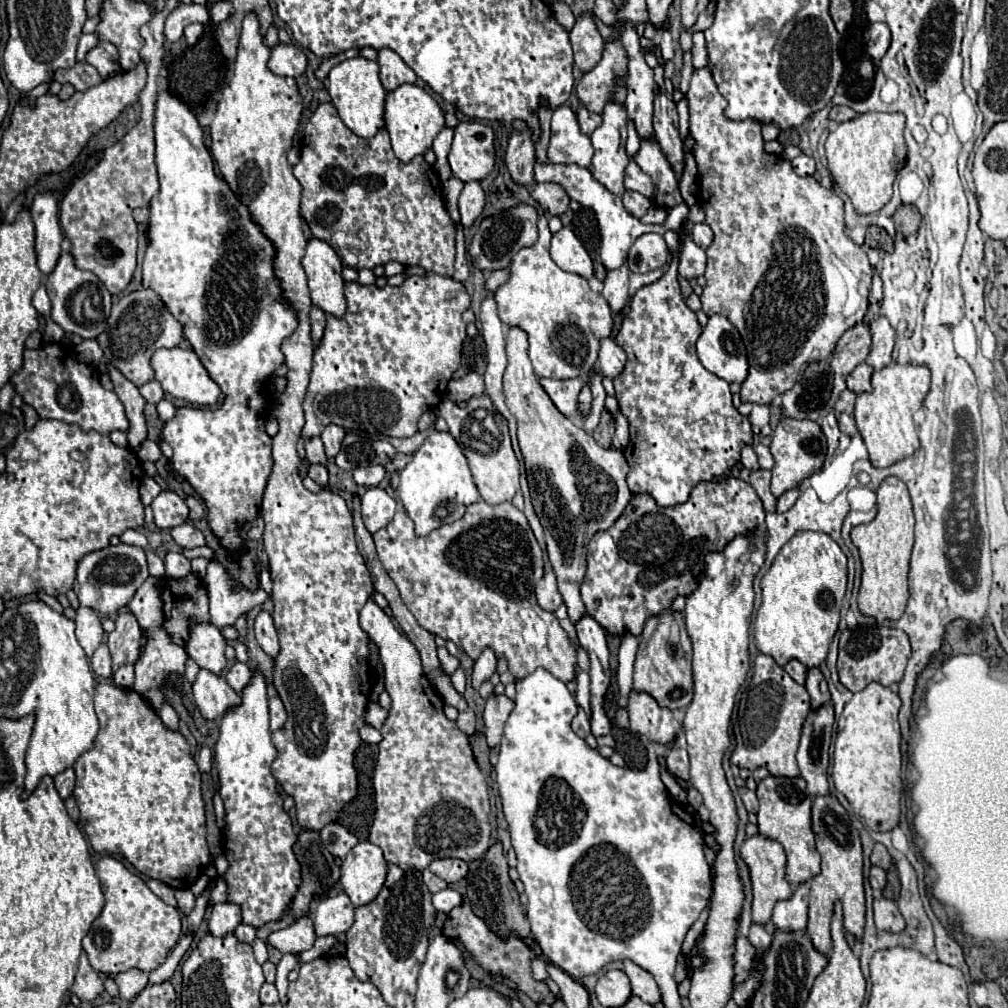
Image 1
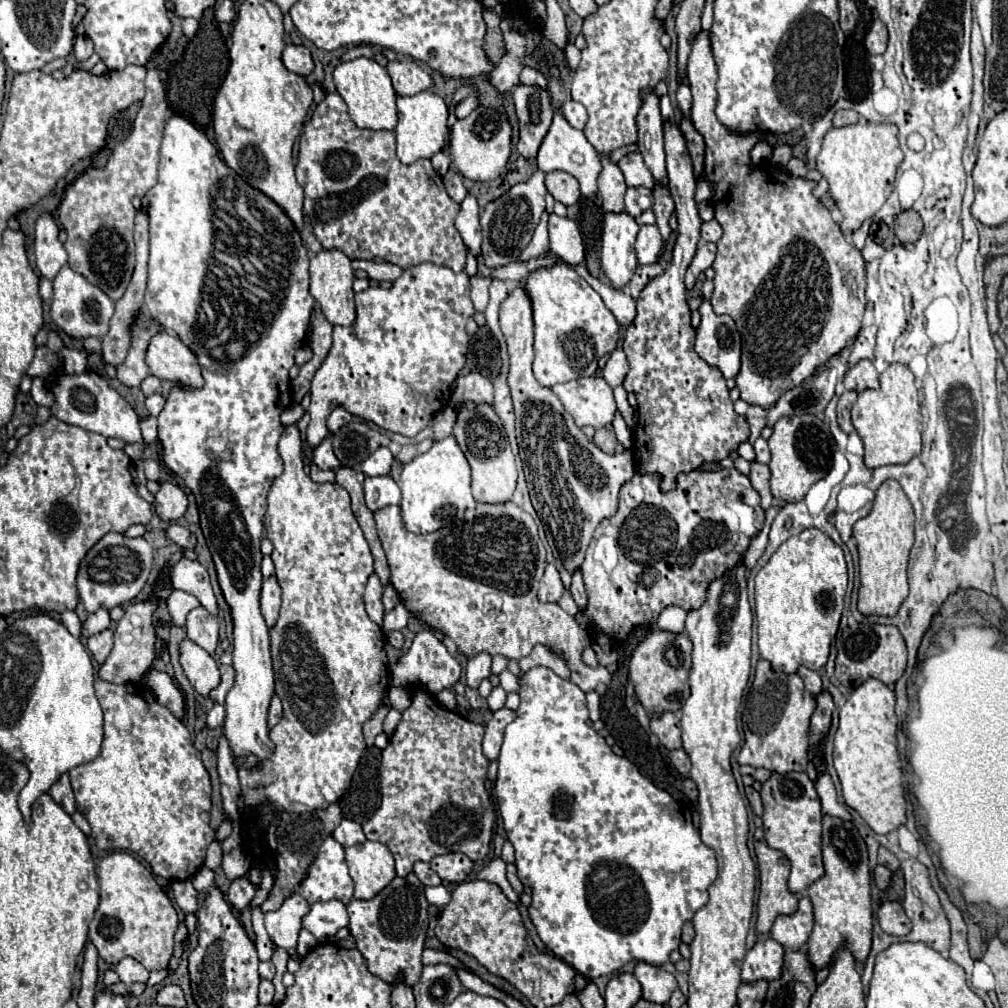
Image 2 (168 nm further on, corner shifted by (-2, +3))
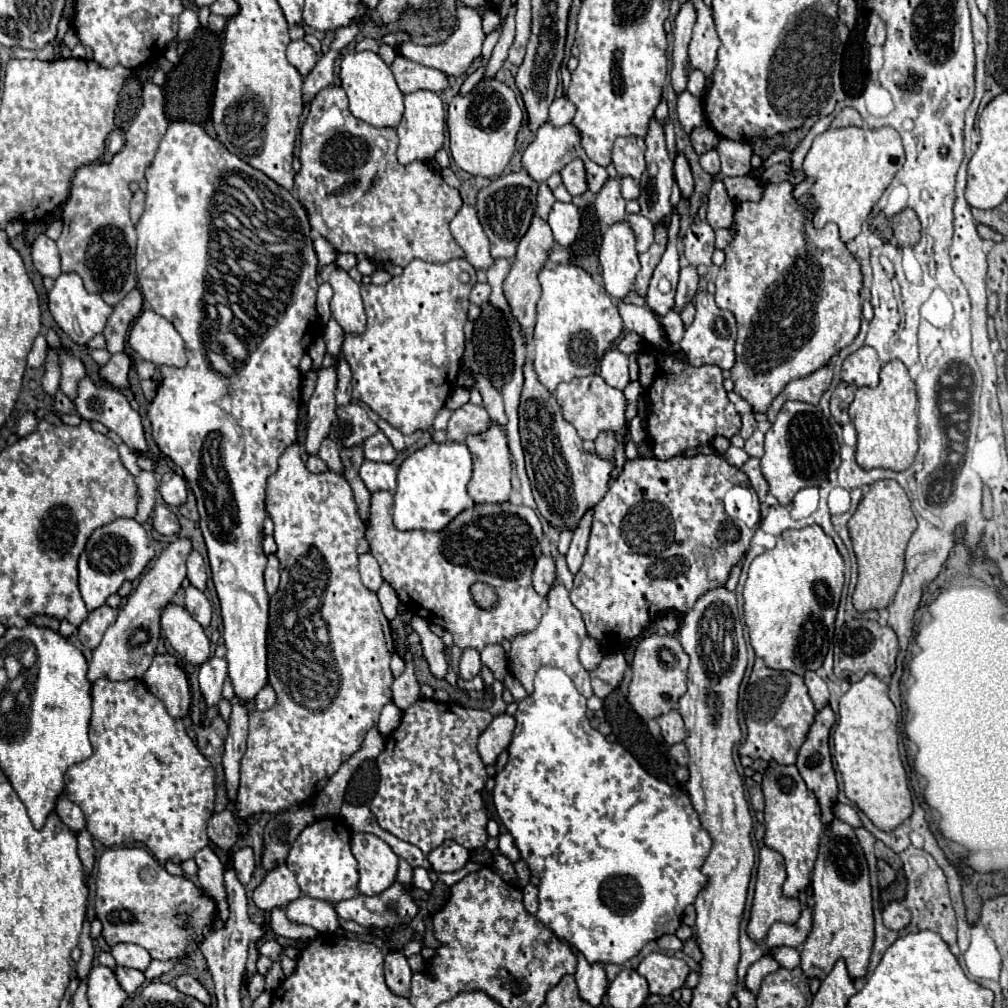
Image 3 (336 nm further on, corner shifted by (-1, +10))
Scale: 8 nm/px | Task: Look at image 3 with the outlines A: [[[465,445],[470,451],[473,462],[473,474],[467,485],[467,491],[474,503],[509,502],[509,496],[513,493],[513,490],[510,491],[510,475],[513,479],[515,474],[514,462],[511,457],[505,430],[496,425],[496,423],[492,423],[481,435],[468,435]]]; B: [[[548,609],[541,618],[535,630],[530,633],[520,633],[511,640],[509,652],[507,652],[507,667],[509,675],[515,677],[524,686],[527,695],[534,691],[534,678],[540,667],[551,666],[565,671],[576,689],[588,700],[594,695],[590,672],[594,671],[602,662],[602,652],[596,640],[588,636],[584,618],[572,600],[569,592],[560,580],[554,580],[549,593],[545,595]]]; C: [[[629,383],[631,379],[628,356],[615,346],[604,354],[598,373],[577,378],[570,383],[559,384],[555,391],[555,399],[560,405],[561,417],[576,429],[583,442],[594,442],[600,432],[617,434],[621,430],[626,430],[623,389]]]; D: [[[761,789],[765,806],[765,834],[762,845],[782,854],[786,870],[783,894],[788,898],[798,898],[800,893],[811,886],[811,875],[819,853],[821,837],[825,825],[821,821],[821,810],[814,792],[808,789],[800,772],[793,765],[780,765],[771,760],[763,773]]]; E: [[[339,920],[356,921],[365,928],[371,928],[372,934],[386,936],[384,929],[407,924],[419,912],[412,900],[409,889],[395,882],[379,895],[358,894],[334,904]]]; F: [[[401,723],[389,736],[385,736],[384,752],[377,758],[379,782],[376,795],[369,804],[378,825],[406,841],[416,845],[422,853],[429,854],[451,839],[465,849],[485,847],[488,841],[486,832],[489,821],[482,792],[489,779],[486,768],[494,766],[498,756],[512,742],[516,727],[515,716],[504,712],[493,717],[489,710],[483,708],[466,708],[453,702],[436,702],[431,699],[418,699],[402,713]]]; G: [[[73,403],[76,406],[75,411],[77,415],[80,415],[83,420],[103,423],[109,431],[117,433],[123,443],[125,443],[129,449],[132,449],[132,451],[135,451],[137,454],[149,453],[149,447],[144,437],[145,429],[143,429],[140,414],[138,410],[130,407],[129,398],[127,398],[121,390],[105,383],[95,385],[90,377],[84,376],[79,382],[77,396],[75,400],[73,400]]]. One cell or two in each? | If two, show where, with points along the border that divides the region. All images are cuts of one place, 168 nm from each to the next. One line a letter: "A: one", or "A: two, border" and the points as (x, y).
A: one
B: two, border (587, 636), (580, 643), (578, 657), (581, 664), (589, 672)
C: two, border (599, 373), (608, 384), (622, 391)
D: one
E: one
F: two, border (493, 717), (477, 738), (476, 744), (479, 759), (486, 766)
G: one

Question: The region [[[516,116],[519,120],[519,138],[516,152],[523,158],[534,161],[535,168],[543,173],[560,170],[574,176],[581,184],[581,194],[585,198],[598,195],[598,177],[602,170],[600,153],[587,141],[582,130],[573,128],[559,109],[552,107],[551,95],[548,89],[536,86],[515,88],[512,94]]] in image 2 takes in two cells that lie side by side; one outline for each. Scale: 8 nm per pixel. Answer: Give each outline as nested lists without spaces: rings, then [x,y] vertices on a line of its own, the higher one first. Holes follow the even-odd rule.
[[[521,83],[512,96],[519,120],[516,152],[519,156],[535,162],[554,116],[551,95],[548,89],[524,86]]]
[[[554,108],[551,126],[539,148],[535,168],[542,170],[543,173],[554,170],[568,172],[581,184],[580,192],[585,198],[598,195],[598,177],[602,170],[600,153],[597,153],[597,150],[587,141],[585,133],[573,128],[557,108]]]

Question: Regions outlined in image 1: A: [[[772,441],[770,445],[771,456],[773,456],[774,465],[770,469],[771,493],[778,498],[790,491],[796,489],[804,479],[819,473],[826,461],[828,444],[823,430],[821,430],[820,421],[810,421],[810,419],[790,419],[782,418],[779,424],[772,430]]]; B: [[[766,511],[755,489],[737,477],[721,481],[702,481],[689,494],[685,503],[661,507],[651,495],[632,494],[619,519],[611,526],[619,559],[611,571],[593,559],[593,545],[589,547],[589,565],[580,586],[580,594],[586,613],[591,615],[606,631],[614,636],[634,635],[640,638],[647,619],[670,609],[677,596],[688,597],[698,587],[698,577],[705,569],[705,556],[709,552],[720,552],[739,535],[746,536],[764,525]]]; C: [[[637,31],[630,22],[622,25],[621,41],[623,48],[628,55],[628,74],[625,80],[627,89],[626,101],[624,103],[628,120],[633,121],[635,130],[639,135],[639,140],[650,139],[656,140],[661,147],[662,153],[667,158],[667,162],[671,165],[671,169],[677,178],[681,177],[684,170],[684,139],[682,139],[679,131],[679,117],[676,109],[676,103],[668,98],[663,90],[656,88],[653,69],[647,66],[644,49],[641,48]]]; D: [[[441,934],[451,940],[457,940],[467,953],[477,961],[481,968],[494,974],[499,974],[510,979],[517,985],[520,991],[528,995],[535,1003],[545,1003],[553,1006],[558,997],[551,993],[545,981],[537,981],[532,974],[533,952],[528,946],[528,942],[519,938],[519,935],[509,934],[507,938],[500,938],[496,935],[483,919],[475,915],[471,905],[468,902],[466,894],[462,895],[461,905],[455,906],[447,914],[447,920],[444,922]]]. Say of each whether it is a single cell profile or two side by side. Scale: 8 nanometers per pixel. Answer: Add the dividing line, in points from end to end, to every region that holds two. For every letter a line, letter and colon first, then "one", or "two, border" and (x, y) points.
A: one
B: one
C: two, border (656, 88), (651, 119), (655, 139)
D: one

